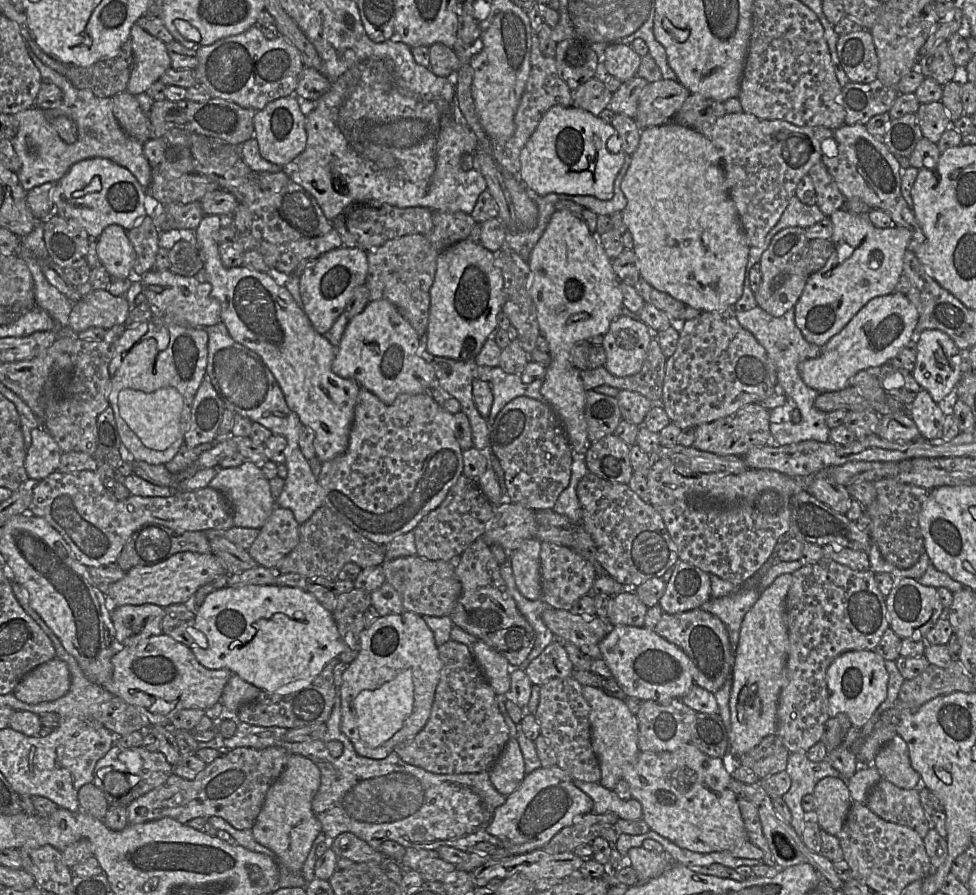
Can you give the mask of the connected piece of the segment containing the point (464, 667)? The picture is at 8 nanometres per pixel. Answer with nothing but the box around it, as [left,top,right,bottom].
[394,640,509,774]

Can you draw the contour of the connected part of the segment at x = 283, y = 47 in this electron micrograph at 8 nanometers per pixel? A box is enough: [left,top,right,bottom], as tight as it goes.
[194,25,304,112]

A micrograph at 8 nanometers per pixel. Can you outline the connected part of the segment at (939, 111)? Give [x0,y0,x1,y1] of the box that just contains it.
[917,100,952,143]

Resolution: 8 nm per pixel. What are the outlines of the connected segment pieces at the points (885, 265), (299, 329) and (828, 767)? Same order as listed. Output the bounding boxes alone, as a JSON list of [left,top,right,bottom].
[[795,208,912,347],[194,215,361,463],[782,752,845,838]]

